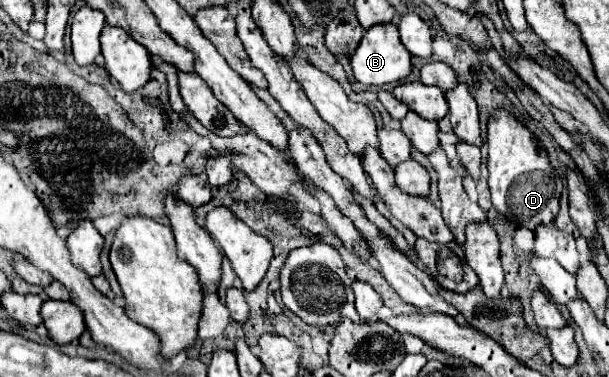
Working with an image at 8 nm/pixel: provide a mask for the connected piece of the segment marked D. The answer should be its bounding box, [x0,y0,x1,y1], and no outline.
[487,110,563,230]

